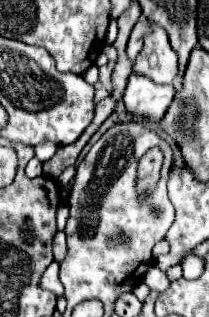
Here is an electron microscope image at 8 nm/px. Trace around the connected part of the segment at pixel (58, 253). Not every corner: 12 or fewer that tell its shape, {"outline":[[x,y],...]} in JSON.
{"outline":[[65,234],[53,238],[53,256],[57,262],[65,258]]}

